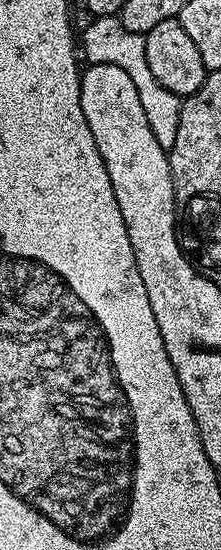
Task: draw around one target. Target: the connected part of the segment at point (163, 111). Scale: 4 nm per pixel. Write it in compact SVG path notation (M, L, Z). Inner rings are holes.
M118 16L97 17L89 23L84 33L81 33L81 51L82 54L84 51L87 57L86 62L95 65L102 62L111 63L125 71L127 77L133 81L135 93L141 99L143 116L147 118L157 143L169 151L177 139L177 124L180 122L182 100L166 90L154 78L145 56L145 35L129 31Z

